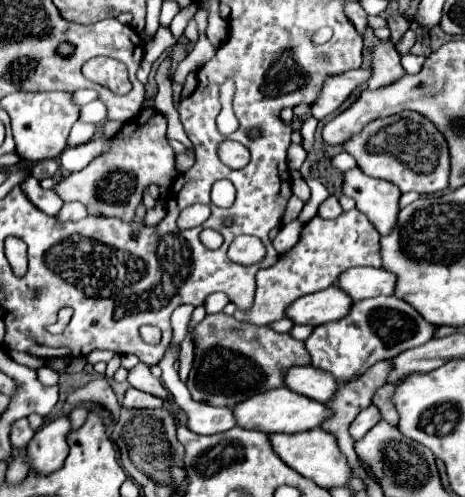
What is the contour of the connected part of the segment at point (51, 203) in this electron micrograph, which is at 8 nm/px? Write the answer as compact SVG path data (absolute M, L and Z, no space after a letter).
M28 176L26 182L22 184L28 200L32 200L32 204L36 204L42 212L50 214L50 216L56 216L62 208L62 198L54 192L54 190L44 190L40 186L40 182L34 178L34 176Z

